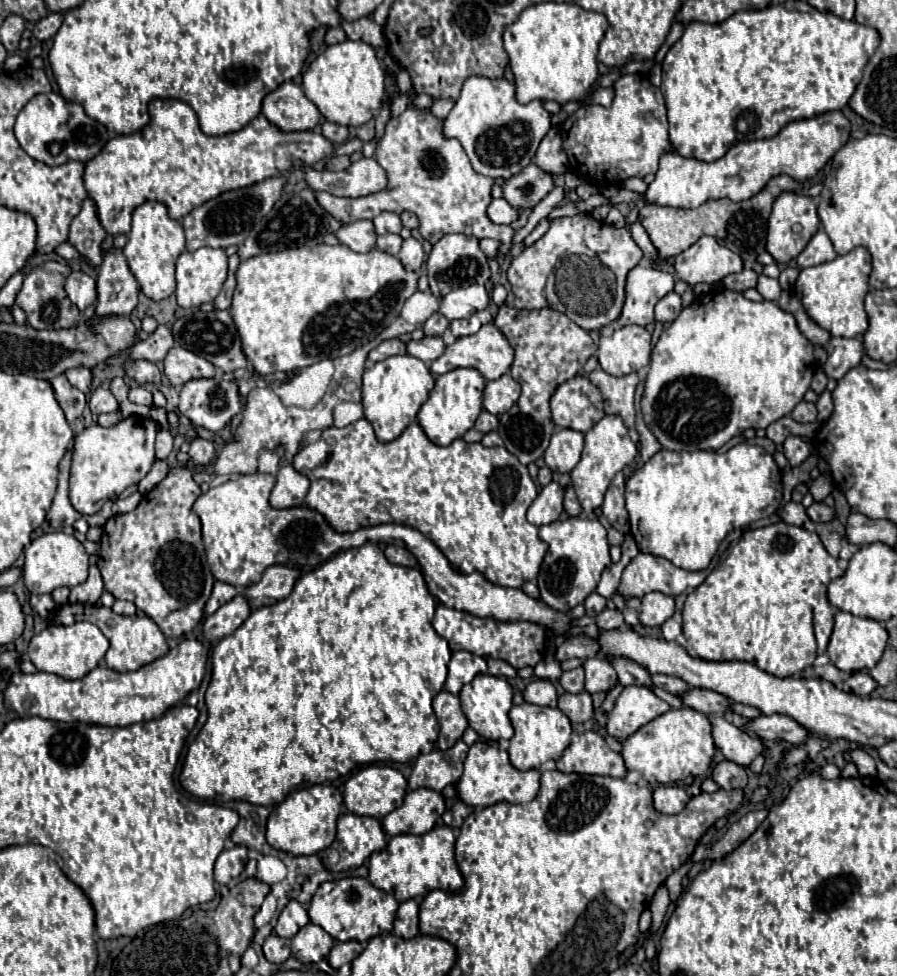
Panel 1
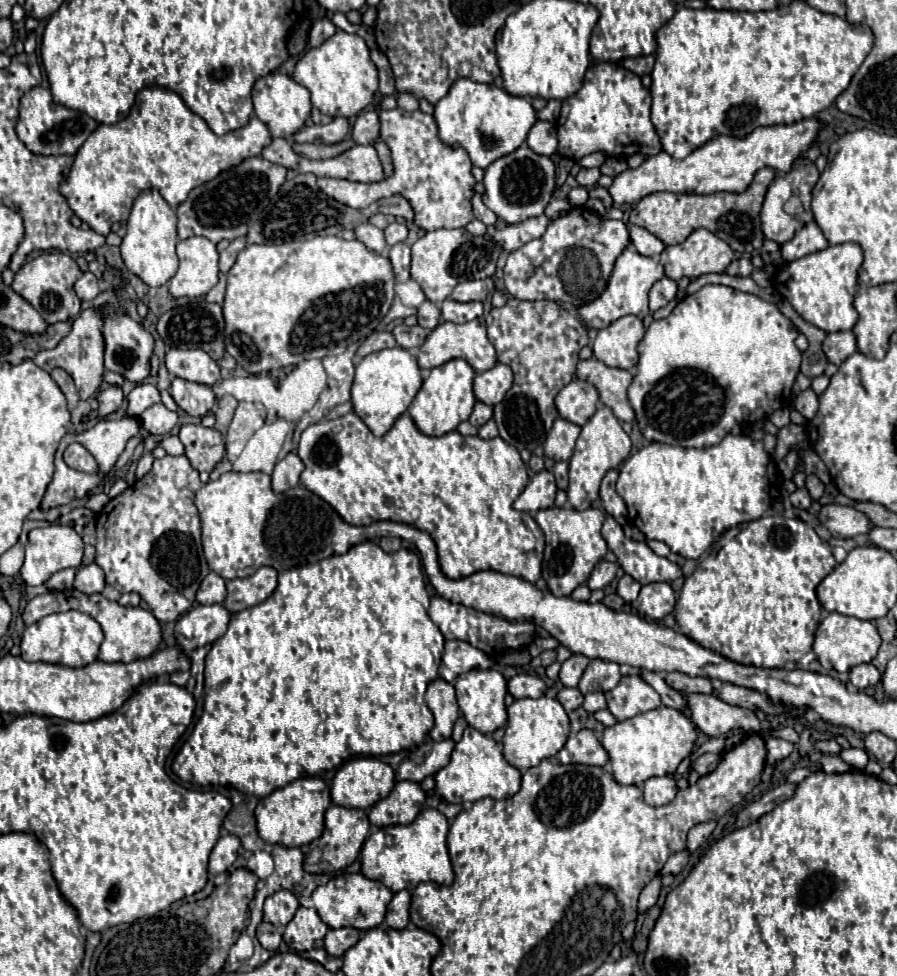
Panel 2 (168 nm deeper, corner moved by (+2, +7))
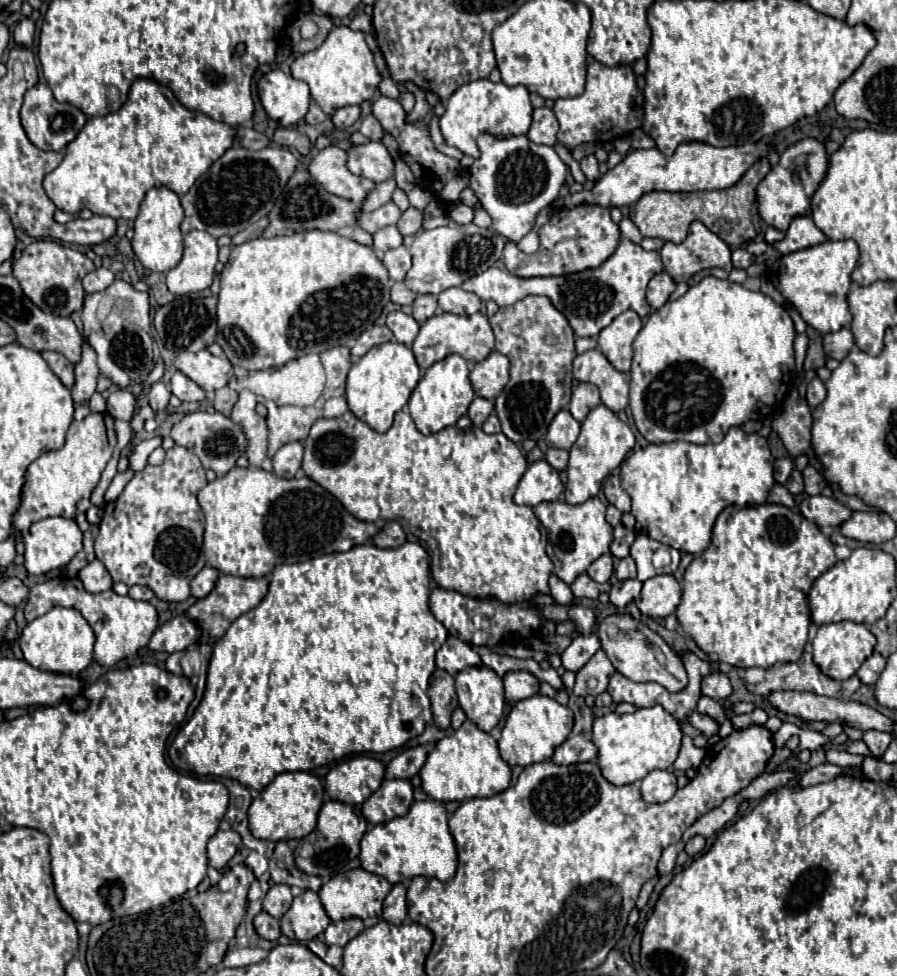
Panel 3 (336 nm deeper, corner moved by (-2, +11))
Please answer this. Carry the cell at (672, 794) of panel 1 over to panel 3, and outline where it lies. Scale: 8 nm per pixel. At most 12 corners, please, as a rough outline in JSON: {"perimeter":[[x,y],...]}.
{"perimeter":[[652,770],[642,780],[646,802],[666,802],[676,790],[672,770]]}

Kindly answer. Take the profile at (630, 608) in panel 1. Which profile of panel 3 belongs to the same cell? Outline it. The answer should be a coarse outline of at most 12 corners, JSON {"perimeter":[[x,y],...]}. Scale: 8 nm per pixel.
{"perimeter":[[622,558],[616,568],[618,580],[636,578],[634,560]]}

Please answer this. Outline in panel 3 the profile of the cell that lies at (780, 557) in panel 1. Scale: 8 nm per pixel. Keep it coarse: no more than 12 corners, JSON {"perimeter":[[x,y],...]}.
{"perimeter":[[728,506],[676,610],[712,660],[796,662],[832,540]]}

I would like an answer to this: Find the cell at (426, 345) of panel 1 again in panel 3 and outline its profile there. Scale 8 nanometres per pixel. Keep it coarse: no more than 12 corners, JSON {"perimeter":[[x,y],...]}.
{"perimeter":[[402,310],[390,312],[386,326],[410,346],[420,324]]}

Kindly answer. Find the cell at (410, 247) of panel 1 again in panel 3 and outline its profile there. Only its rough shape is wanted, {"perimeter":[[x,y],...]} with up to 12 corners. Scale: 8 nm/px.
{"perimeter":[[406,246],[388,250],[382,262],[392,280],[404,280],[412,256]]}

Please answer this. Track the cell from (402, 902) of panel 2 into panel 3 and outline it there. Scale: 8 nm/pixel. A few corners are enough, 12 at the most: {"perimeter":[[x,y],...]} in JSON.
{"perimeter":[[396,884],[384,900],[382,918],[404,924],[408,916],[406,886]]}

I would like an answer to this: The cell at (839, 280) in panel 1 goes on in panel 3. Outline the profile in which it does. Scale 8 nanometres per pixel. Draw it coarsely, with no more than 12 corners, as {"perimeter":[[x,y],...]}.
{"perimeter":[[854,240],[778,258],[772,278],[810,328],[850,326]]}

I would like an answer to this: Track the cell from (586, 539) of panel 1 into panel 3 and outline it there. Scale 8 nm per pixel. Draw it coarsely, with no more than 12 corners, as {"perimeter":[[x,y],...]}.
{"perimeter":[[542,502],[554,574],[572,584],[610,552],[606,504]]}

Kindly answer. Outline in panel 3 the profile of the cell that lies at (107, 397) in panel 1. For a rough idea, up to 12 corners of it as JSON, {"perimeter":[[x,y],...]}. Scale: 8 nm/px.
{"perimeter":[[112,388],[108,414],[116,420],[130,420],[134,394]]}

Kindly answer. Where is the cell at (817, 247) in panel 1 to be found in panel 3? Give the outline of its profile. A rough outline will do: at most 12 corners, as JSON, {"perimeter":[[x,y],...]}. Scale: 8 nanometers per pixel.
{"perimeter":[[810,216],[792,220],[782,242],[774,244],[780,254],[822,244],[824,232]]}

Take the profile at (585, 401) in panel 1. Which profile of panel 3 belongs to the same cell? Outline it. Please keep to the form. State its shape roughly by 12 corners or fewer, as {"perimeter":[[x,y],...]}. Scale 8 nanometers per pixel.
{"perimeter":[[590,382],[572,392],[568,410],[578,422],[600,404],[600,392]]}

